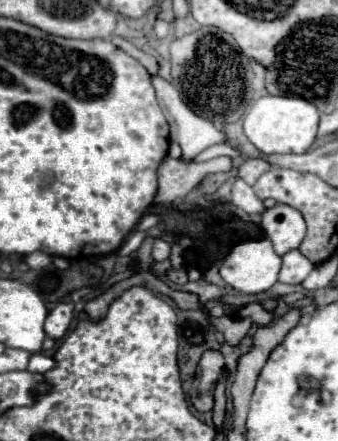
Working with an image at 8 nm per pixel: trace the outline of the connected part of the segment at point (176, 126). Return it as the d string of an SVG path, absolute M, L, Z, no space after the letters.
M153 77L153 87L157 91L157 101L161 105L161 111L171 127L171 141L177 141L183 149L183 159L189 161L195 155L199 155L203 149L217 145L217 143L229 143L227 135L217 129L211 121L195 115L181 99L177 89L167 83L163 77Z

